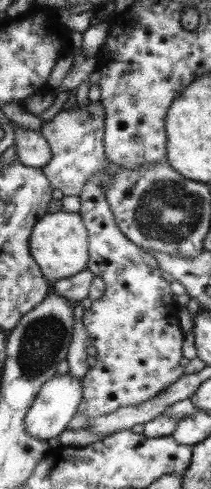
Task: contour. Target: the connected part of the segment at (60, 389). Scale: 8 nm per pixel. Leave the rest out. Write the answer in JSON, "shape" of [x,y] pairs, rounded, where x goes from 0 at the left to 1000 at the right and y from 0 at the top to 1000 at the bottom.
{"shape":[[[327,761],[299,767],[261,765],[246,773],[232,773],[232,779],[213,779],[194,787],[185,804],[147,822],[109,857],[118,885],[156,896],[246,904],[318,875],[374,824],[384,824],[384,777],[327,765]]]}

